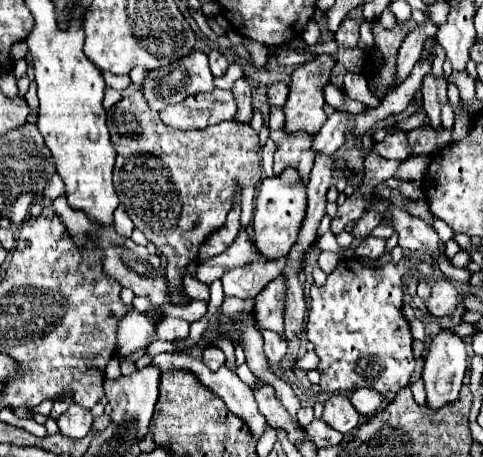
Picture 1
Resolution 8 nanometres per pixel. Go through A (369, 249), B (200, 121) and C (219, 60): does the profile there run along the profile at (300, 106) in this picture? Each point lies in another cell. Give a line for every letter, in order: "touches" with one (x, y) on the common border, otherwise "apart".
A: apart
B: apart
C: apart

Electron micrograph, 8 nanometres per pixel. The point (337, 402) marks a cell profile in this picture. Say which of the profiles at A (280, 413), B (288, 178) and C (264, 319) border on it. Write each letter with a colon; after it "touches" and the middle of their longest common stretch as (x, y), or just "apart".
A: apart
B: apart
C: apart

